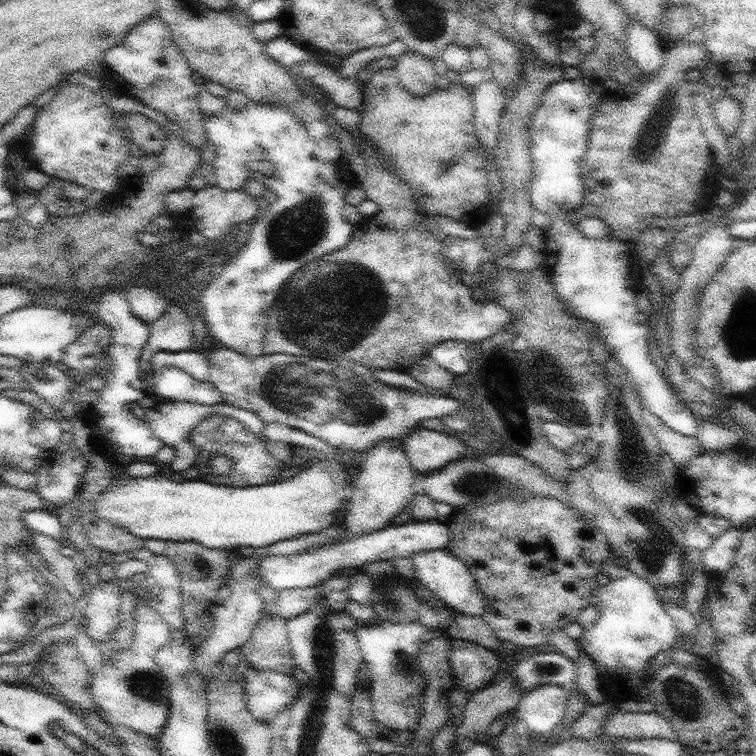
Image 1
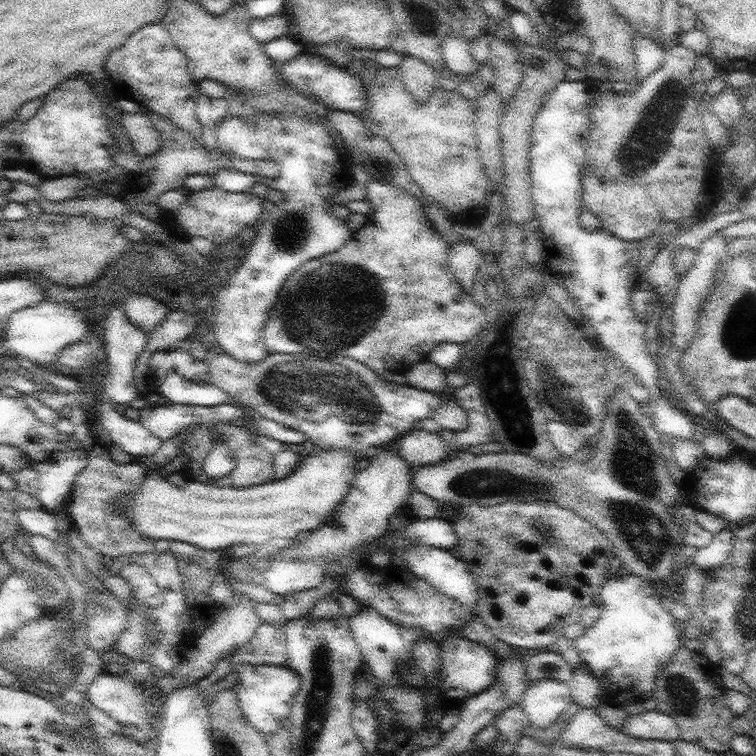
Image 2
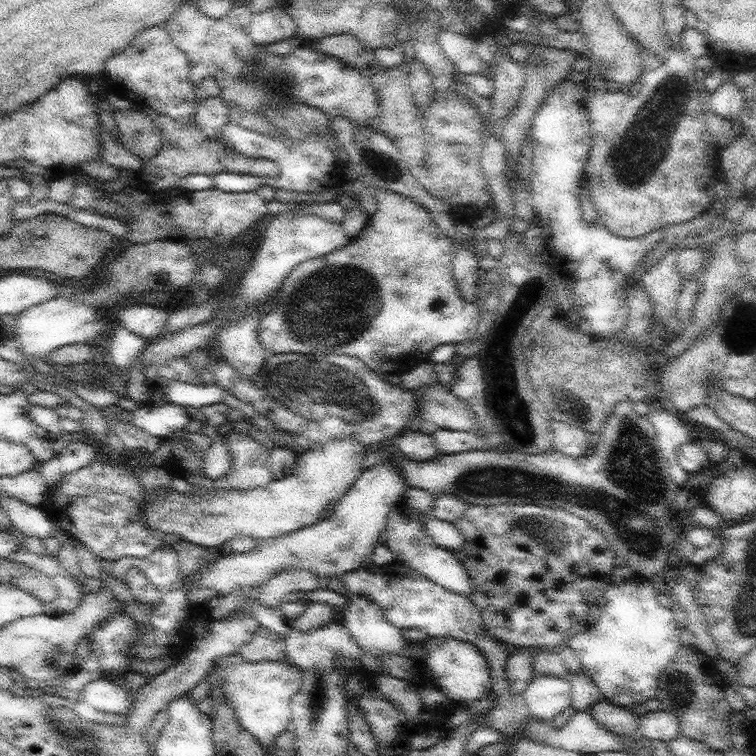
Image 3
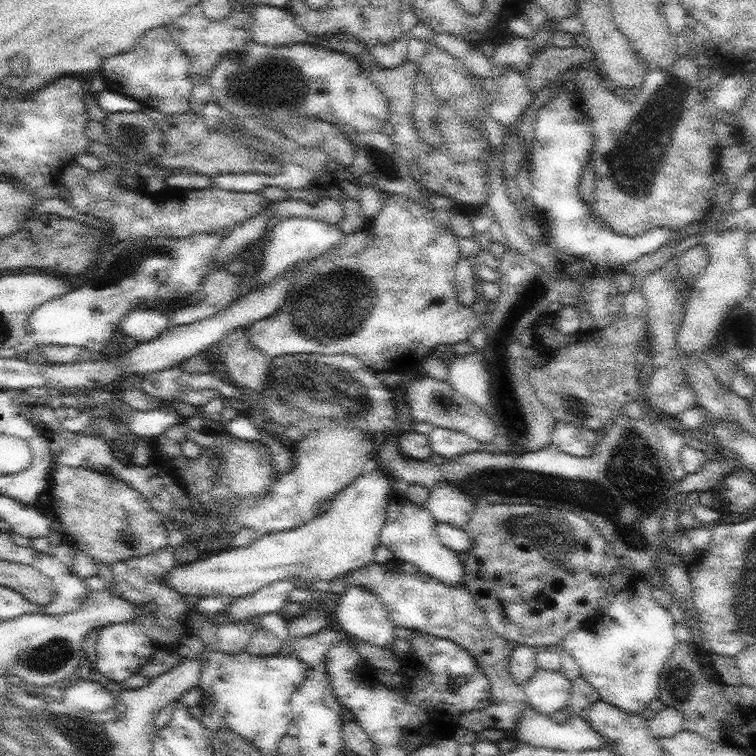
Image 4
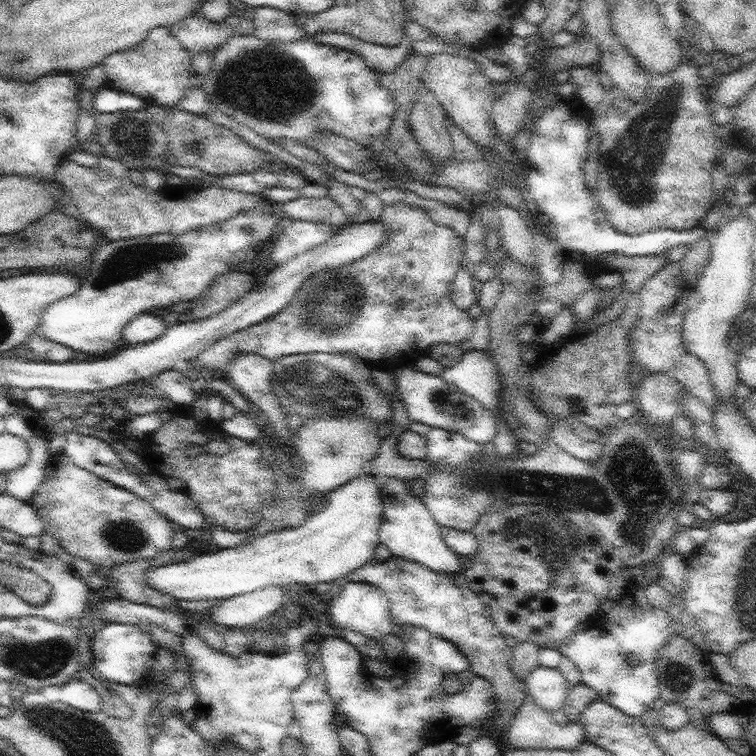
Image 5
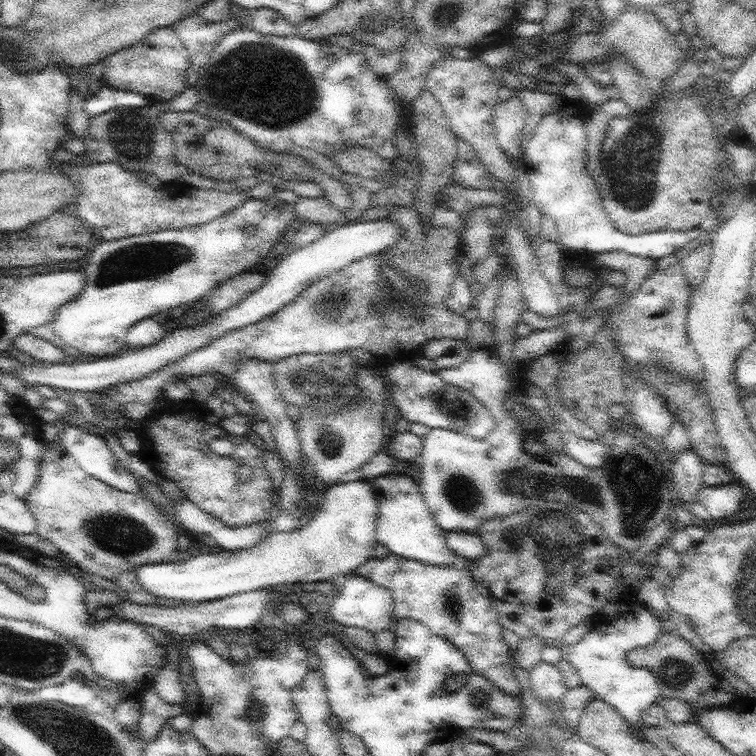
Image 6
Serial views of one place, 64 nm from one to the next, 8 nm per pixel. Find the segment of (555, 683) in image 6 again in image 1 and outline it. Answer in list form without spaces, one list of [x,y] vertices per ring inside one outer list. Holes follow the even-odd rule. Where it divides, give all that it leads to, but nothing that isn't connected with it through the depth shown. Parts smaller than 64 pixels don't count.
[[[542,684],[524,693],[515,710],[530,732],[546,736],[548,732],[565,726],[563,723],[570,694],[569,688],[565,690],[558,684]]]

